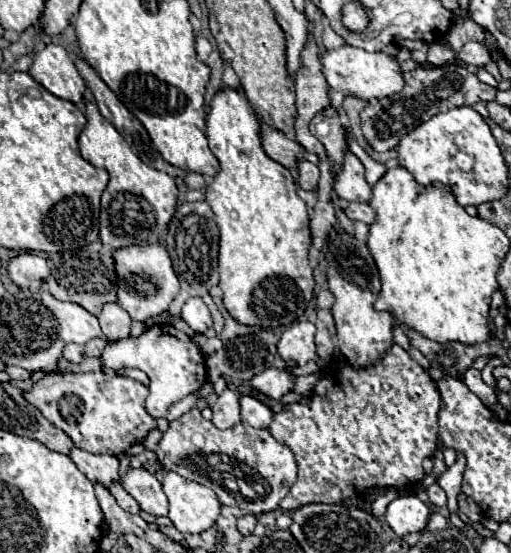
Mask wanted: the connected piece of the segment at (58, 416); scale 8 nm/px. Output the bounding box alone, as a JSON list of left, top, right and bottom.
[23,371,157,455]

